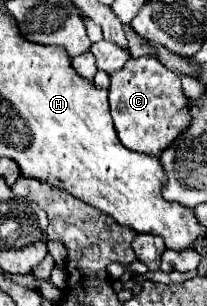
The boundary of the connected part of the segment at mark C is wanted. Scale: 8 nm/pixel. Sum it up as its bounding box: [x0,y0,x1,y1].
[110,56,188,156]

